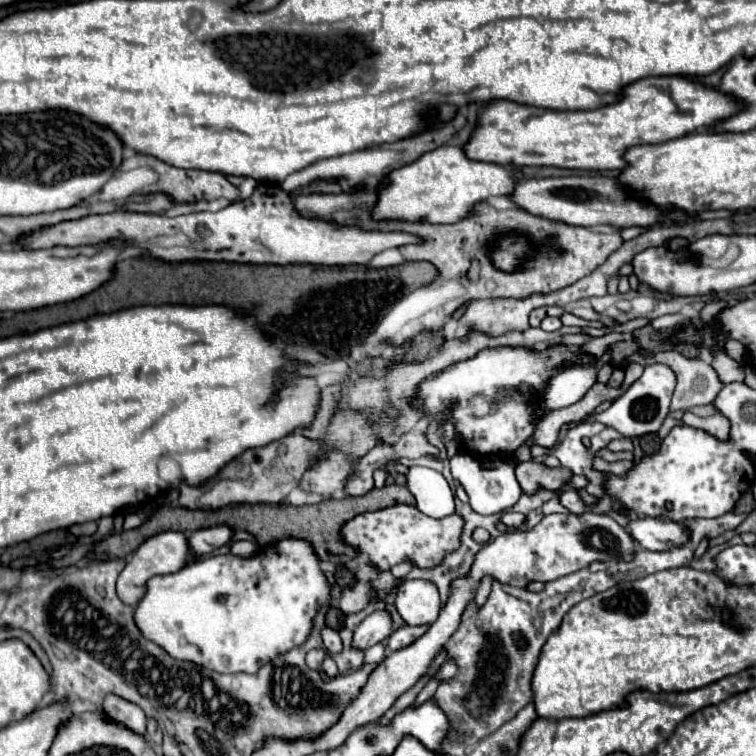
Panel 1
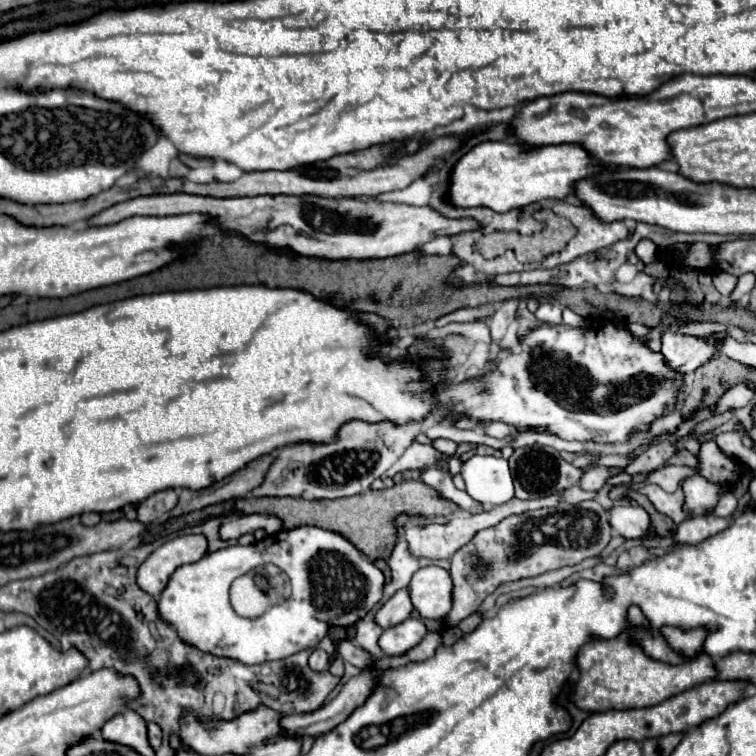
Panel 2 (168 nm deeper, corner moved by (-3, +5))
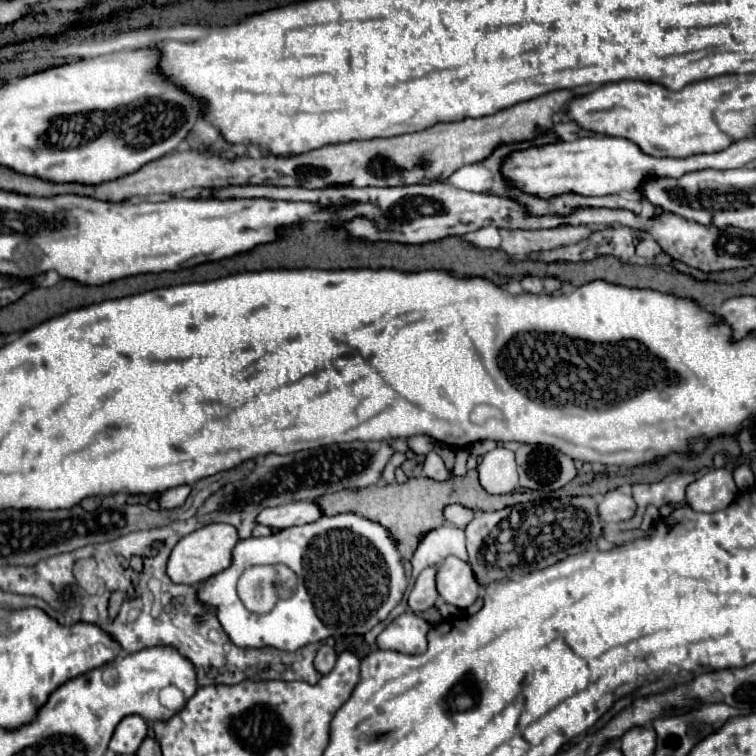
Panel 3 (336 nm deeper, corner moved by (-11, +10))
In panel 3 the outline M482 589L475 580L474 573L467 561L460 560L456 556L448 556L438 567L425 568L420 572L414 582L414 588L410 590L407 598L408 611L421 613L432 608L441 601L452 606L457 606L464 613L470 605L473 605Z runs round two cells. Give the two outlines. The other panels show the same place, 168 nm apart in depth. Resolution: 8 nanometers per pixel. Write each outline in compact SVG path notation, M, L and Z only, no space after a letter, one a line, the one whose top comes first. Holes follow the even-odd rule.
M448 556L435 567L435 570L438 601L457 606L464 613L465 609L473 605L482 594L482 589L467 561L456 556Z
M435 567L425 568L420 572L407 598L408 611L421 613L435 606L438 602L438 591L435 584Z

